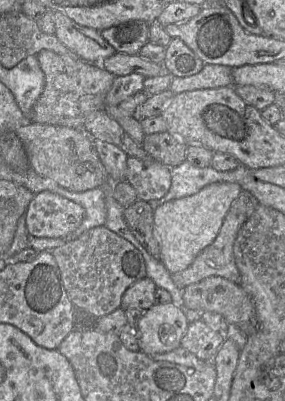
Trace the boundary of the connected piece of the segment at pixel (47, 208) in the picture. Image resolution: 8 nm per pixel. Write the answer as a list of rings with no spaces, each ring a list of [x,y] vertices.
[[[50,191],[35,194],[25,212],[29,236],[39,238],[65,238],[82,223],[84,208]]]

